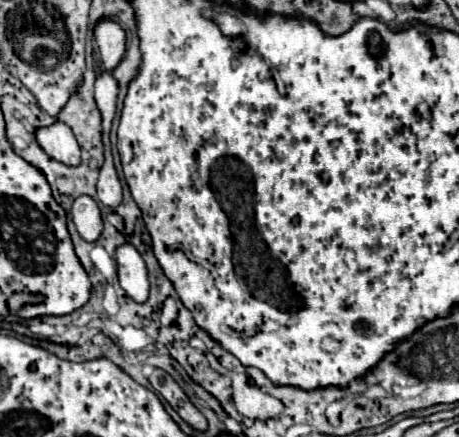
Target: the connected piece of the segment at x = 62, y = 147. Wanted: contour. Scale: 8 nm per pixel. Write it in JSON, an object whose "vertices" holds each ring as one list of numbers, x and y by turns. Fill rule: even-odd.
{"vertices":[[53,123,49,127,35,129,35,139,49,157,73,167,81,163,81,149,73,137,73,131,65,123]]}

